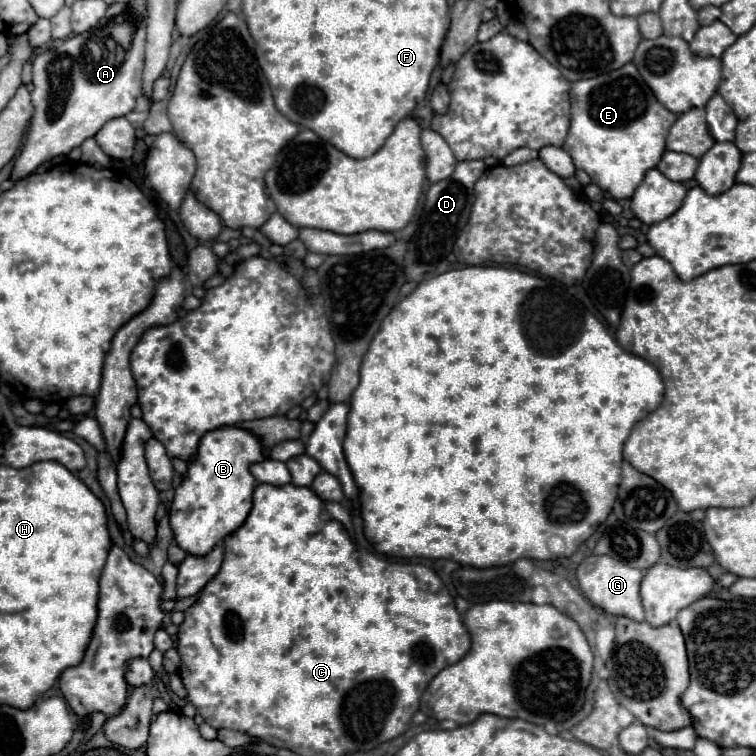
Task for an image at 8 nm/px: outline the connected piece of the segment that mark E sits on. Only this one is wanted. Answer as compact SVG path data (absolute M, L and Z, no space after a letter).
M634 63L602 77L572 83L570 101L572 119L564 151L574 159L576 169L586 171L592 183L612 199L630 199L642 177L658 165L666 151L666 133L678 115L670 113L654 97Z

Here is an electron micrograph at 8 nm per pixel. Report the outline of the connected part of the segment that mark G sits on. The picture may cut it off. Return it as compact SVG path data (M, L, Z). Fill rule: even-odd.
M588 555L578 571L576 571L578 583L582 593L600 609L604 609L608 615L622 615L634 621L644 621L644 607L640 601L640 583L644 577L644 571L634 569L618 559L606 557L606 555Z

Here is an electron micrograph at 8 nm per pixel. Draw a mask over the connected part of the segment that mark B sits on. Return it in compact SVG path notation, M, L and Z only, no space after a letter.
M220 427L206 433L196 457L188 463L188 475L176 489L170 507L170 525L178 545L190 555L206 555L226 535L240 529L252 509L254 479L250 465L264 461L262 441L240 427Z

